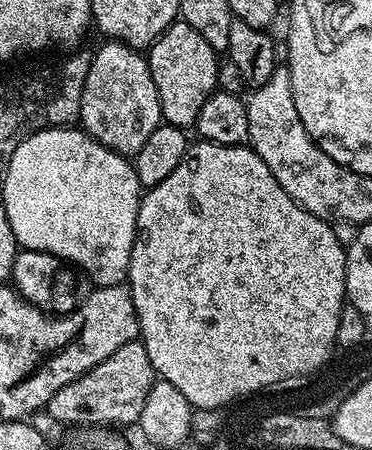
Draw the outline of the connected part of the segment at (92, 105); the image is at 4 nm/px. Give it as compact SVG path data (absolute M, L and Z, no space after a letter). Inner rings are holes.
M103 41L99 48L94 48L89 77L85 77L85 89L81 93L79 123L82 130L110 151L133 157L162 122L161 101L157 97L157 85L153 85L146 54L114 41Z

